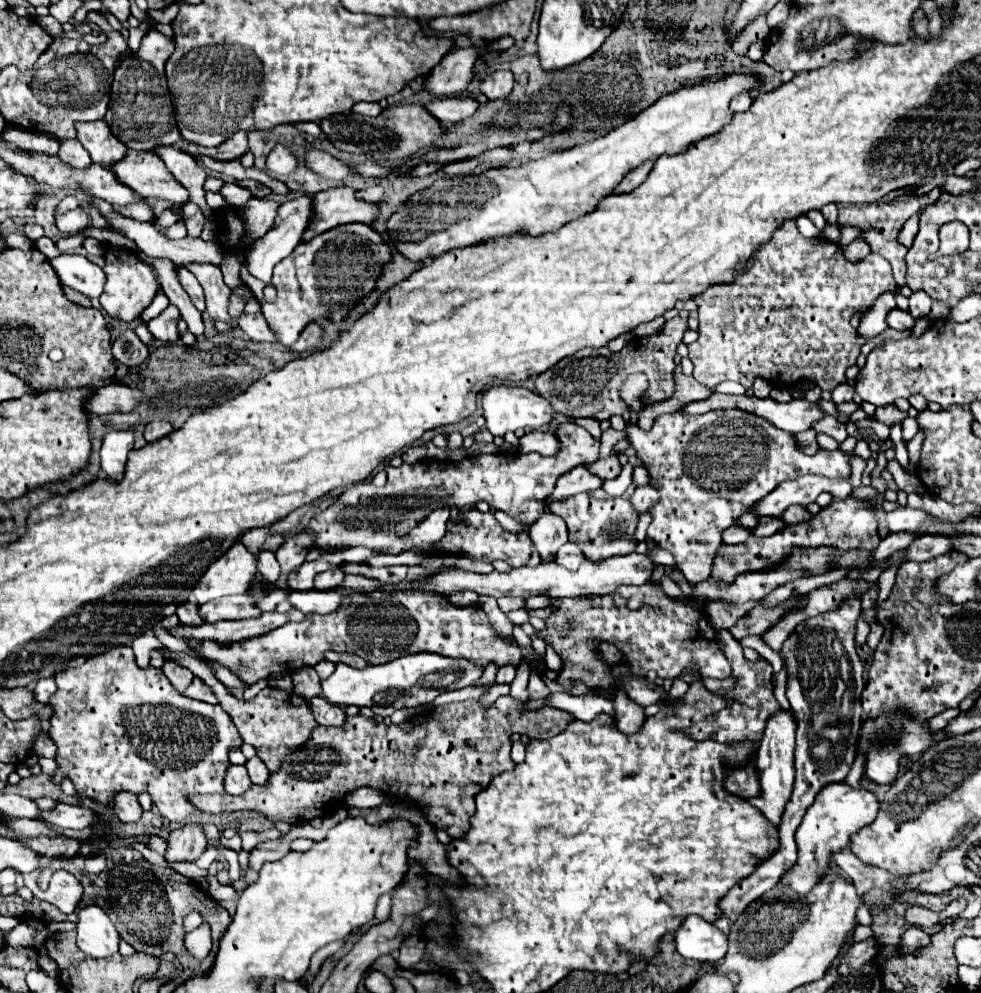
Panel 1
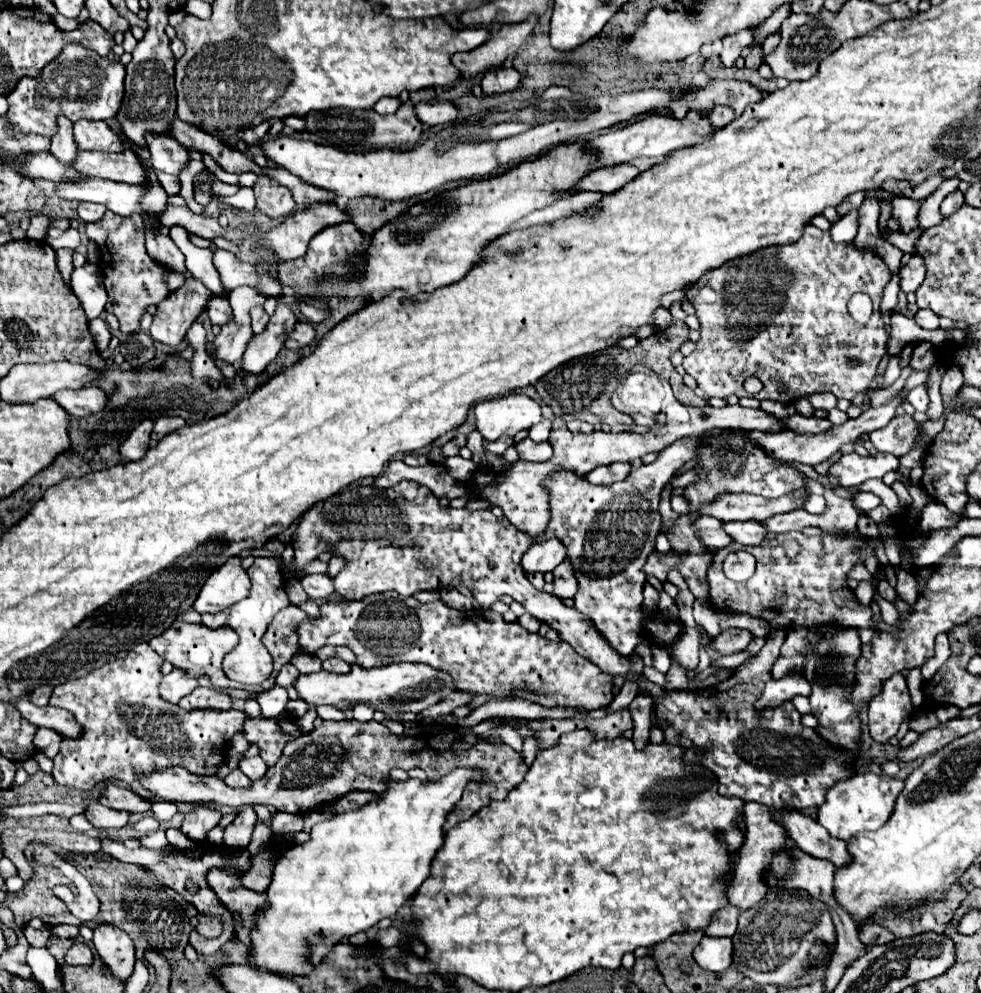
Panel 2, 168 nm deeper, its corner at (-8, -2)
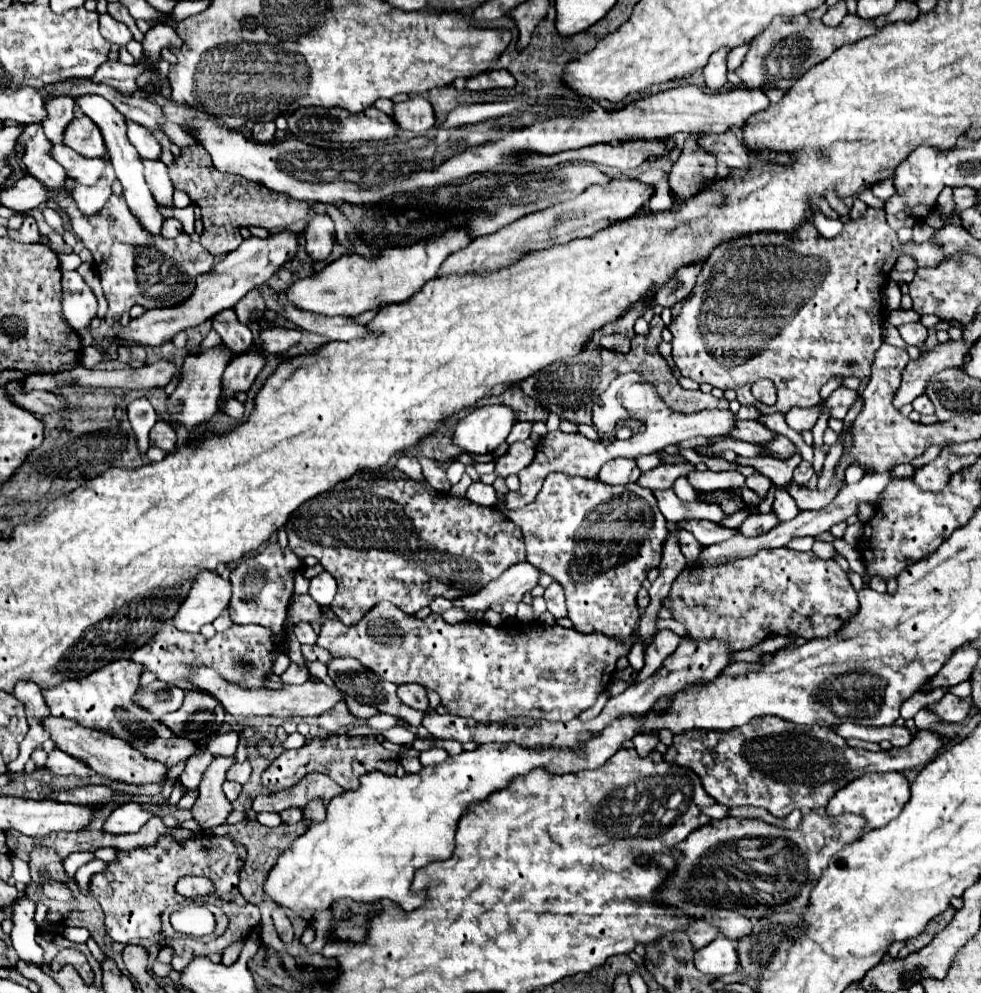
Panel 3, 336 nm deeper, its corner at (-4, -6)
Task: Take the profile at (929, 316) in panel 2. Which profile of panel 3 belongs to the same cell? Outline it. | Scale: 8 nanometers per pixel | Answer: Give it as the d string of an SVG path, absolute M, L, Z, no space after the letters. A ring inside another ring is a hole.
M921 322L903 324L903 326L899 326L899 332L901 332L903 340L911 346L919 346L927 338L927 328Z

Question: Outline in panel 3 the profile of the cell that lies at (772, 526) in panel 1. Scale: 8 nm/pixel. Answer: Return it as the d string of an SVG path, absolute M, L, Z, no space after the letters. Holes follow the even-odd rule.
M689 520L689 522L681 522L685 530L689 530L699 544L703 546L709 546L709 544L715 544L715 542L723 542L723 540L729 540L733 536L739 536L739 530L737 528L725 528L721 524L715 524L715 522L709 522L709 520Z

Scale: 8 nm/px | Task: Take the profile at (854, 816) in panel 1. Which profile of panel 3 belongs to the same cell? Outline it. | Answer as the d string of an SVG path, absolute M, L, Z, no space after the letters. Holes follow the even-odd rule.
M883 772L883 774L869 774L861 776L857 780L851 780L845 788L841 788L827 804L827 816L841 816L845 812L865 816L865 828L863 830L875 830L885 824L889 824L905 806L905 800L909 800L909 782L905 776L897 772Z

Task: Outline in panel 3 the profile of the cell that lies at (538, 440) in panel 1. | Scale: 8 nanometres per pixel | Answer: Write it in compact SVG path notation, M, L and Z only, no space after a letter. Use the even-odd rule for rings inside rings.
M531 438L511 444L507 454L501 456L499 460L495 460L495 472L493 474L483 474L479 478L479 482L491 484L497 474L503 476L503 478L509 476L509 474L519 474L523 468L527 468L533 462L535 452L537 452L537 444Z

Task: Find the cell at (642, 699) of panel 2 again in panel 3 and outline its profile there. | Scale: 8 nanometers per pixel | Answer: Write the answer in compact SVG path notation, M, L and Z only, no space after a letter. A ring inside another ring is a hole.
M639 732L639 734L635 734L633 744L635 744L635 750L639 756L647 756L659 744L657 732Z

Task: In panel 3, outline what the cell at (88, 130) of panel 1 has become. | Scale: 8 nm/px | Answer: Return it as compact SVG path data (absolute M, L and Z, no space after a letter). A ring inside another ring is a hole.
M77 116L69 122L69 126L65 128L63 142L75 152L79 152L81 156L103 158L107 154L107 148L97 124L93 124L93 120L89 120L87 116Z

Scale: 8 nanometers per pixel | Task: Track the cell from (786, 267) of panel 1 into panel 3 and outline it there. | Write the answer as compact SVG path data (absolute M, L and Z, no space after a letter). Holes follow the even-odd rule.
M869 208L869 210L867 210L867 214L865 214L865 216L863 216L863 218L861 218L861 220L859 220L859 222L853 222L853 220L847 220L847 222L845 222L845 226L843 226L843 232L841 232L841 234L837 234L837 236L835 236L835 238L823 238L823 236L821 236L821 234L819 234L819 232L817 232L817 230L815 230L815 228L813 228L813 226L811 226L811 224L803 224L803 226L801 226L801 228L797 228L797 232L793 232L793 234L781 234L781 232L779 232L779 234L777 234L777 232L759 232L759 234L755 234L755 236L741 236L741 240L731 240L731 242L729 242L729 244L721 244L721 248L717 248L717 250L713 250L713 252L711 252L711 256L709 256L709 260L707 260L707 262L705 262L705 264L703 264L703 270L701 270L701 274L699 274L699 278L697 278L697 284L695 284L695 288L693 288L693 292L691 292L691 296L687 296L687 298L685 298L685 300L681 300L681 302L679 302L679 304L677 304L677 306L675 306L675 308L673 308L673 320L671 320L671 324L669 324L669 330L671 330L671 332L673 332L673 342L671 342L671 344L673 344L673 354L671 354L671 356L673 356L673 360L675 360L675 364L677 364L677 368L679 368L679 372L681 372L681 376L685 376L685 378L691 378L691 380L695 380L695 382L699 382L699 384L703 384L703 382L707 382L707 384L711 384L711 386L715 386L715 388L721 388L721 390L729 390L729 388L731 388L731 390L735 390L735 392L737 392L737 400L739 400L739 402L741 402L741 404L755 404L755 406L757 406L757 408L759 408L759 410L761 410L761 414L771 414L771 412L781 412L781 414L785 414L785 412L789 412L789 410L791 410L791 408L793 408L793 406L809 406L809 408L811 408L811 406L815 406L815 404L819 404L819 400L821 400L821 396L819 396L819 390L821 390L821 386L823 386L823 384L827 384L827 382L829 382L829 380L831 380L831 378L847 378L847 376L849 376L849 368L847 368L847 362L855 362L855 364L857 364L857 370L855 370L855 372L853 372L853 374L855 374L855 376L861 376L861 378L863 378L863 376L867 376L867 374L869 374L869 366L871 366L871 362L873 362L873 356L875 356L875 352L877 352L877 348L879 348L879 346L881 346L881 344L883 344L883 336L881 336L881 322L883 322L883 304L881 304L881 300L879 300L879 296L881 296L881 288L883 288L883 284L885 284L885 280L887 280L887 276L889 276L889 272L891 272L891 268L893 268L893 264L895 264L895 260L897 260L897 256L901 256L901 254L903 254L903 255L910 255L910 256L911 256L911 257L913 257L913 258L914 258L914 260L915 260L915 261L916 261L916 263L917 263L917 266L918 266L918 268L921 268L921 267L935 267L935 266L938 266L938 265L939 265L939 262L941 262L941 260L943 260L943 258L945 258L945 256L943 256L943 254L941 254L941 252L939 252L939 250L937 250L937 248L935 248L935 246L933 246L933 244L931 244L931 242L925 242L925 244L917 244L917 243L915 243L915 242L914 242L914 241L913 241L913 240L910 240L910 241L909 241L909 244L907 244L907 246L903 246L903 244L901 244L901 242L899 242L899 238L897 238L897 234L895 234L895 232L893 232L893 230L891 230L891 228L889 228L889 224L887 224L887 220L885 220L885 212L883 212L883 210L875 210L875 208ZM713 326L747 326L747 332L761 332L761 330L759 330L759 328L763 328L763 326L765 326L765 328L767 328L767 330L765 330L765 332L767 332L767 350L761 350L761 352L757 352L757 354L755 354L755 352L751 352L751 354L747 354L747 352L745 352L745 350L749 350L749 348L747 348L747 346L749 346L749 338L747 338L747 342L745 342L745 340L743 340L743 342L729 342L729 340L721 340L721 338L719 338L719 340L717 340L717 338L715 338L715 336L713 336ZM759 378L769 378L769 380L771 380L771 382L773 382L773 384L775 384L775 388L777 388L777 402L775 402L775 404L773 404L773 406L767 406L767 404L763 404L763 402L757 402L757 400L755 400L755 398L753 398L753 394L751 394L751 386L753 386L753 382L755 382L755 380L759 380Z

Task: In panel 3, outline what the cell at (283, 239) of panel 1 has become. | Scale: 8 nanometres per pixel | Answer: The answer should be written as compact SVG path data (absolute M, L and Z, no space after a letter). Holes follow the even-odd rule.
M219 344L215 348L207 348L207 350L201 350L199 354L189 354L185 358L179 386L175 388L175 392L171 394L171 400L167 404L167 410L173 420L177 420L187 430L191 430L199 422L209 420L219 410L217 400L221 396L221 376L225 372L231 356L233 356L233 352L229 352L229 348L225 344Z

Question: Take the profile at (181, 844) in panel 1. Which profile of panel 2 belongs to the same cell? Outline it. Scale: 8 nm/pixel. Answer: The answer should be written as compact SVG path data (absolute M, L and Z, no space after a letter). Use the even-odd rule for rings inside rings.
M195 806L191 814L185 814L181 832L191 840L201 842L201 840L205 840L207 832L219 824L219 820L221 820L219 810L213 810L207 806Z

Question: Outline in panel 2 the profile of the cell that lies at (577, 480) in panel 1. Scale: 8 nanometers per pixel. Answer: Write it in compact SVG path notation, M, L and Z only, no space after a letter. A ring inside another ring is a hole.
M617 462L617 464L609 464L605 468L595 468L585 478L591 484L613 484L613 482L625 480L629 472L631 472L631 464L629 462Z

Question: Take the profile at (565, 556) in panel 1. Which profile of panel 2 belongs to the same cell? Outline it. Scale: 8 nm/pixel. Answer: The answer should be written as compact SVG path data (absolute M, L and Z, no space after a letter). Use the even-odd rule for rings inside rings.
M563 560L555 570L553 570L553 594L559 600L567 600L573 598L577 592L577 580L573 576L573 568L569 564L569 560Z

